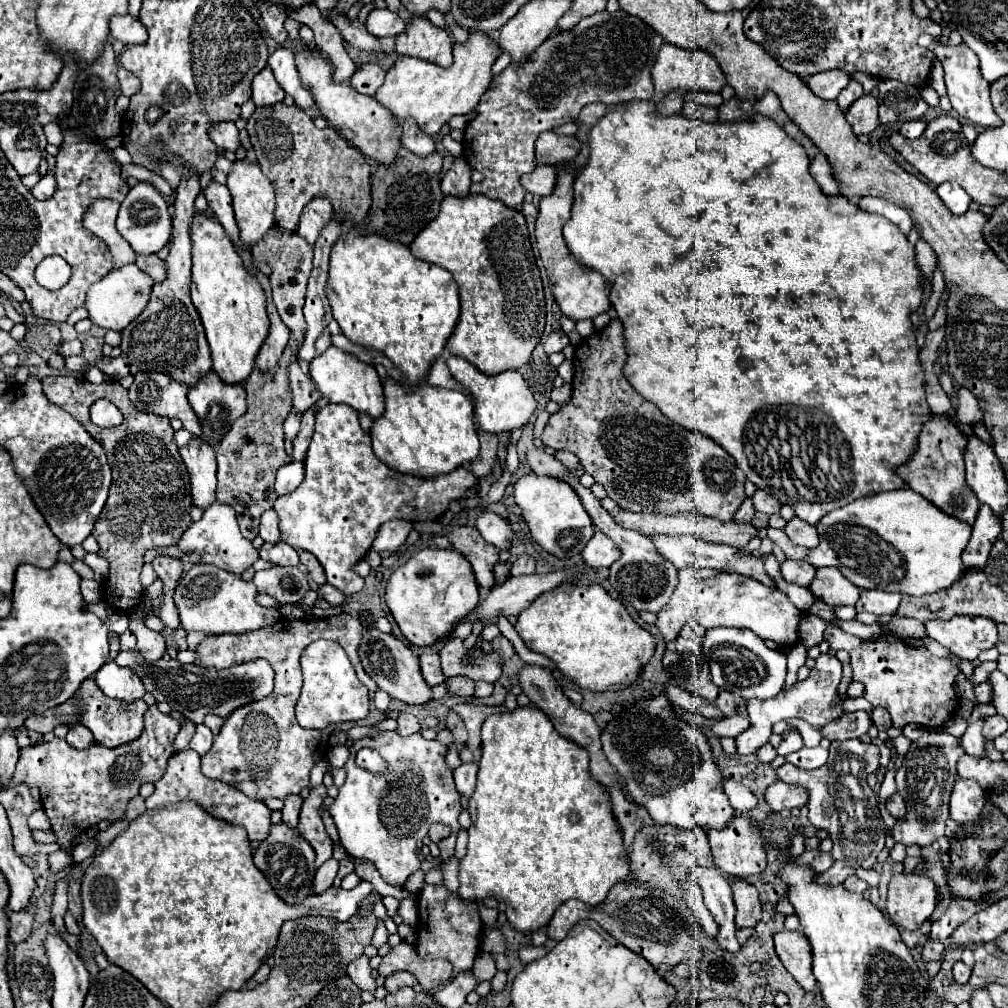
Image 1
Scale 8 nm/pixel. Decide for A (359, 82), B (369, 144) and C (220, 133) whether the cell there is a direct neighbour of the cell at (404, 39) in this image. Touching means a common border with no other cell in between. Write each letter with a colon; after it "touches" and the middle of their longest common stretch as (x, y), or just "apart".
A: apart
B: apart
C: apart

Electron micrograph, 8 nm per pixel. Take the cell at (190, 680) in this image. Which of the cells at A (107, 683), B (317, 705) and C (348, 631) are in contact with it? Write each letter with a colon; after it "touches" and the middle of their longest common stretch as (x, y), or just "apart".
A: touches (132, 671)
B: apart
C: touches (238, 664)

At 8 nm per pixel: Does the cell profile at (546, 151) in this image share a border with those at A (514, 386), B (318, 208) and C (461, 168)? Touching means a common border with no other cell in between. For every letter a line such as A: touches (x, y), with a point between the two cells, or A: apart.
A: apart
B: apart
C: apart

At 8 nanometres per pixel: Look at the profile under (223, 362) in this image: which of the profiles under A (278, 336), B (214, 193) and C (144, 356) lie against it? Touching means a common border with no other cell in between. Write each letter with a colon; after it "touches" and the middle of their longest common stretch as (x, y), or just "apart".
A: touches (266, 313)
B: touches (226, 234)
C: touches (190, 294)

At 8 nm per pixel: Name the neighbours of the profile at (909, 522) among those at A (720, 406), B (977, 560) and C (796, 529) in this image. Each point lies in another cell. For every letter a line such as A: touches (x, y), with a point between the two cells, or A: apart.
A: touches (859, 499)
B: touches (964, 548)
C: touches (818, 539)

